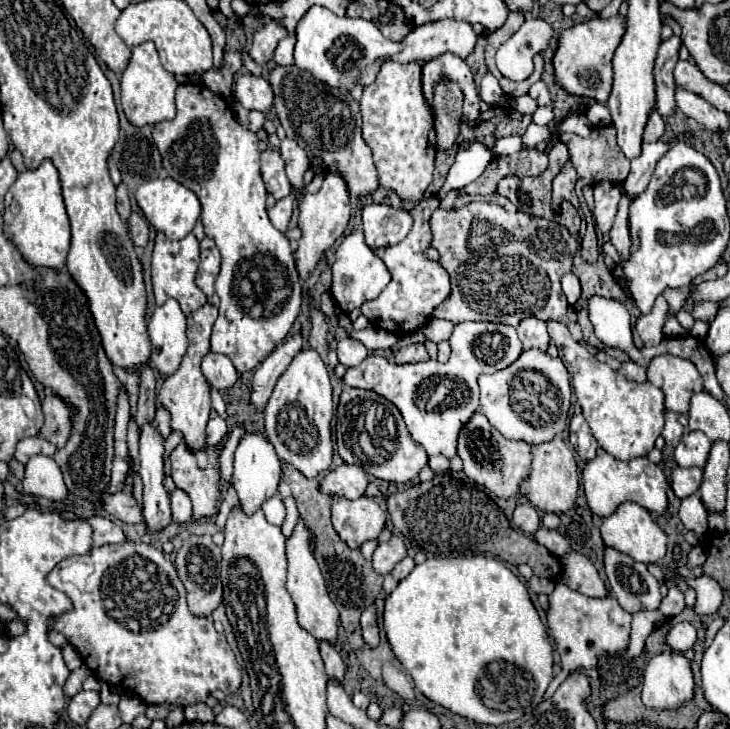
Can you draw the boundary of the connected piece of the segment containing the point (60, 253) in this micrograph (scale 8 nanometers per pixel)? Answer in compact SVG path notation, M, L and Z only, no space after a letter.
M44 160L36 170L18 174L6 194L4 222L8 238L30 264L48 268L60 268L66 264L66 254L70 248L70 222L62 200L58 170L50 160Z

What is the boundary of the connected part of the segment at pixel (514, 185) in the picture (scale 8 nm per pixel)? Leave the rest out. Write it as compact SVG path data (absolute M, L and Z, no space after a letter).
M512 176L512 178L504 178L498 184L498 194L510 198L510 200L518 200L518 188L520 188L520 178Z

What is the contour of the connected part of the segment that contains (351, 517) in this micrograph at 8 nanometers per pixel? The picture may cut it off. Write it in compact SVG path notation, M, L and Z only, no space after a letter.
M334 496L332 524L350 548L360 548L366 540L378 538L384 530L386 514L372 498L360 496L358 500L348 500L344 496Z

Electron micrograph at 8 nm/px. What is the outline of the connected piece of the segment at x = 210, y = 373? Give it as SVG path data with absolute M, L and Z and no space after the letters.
M214 352L204 356L204 360L202 360L202 374L218 390L230 388L238 380L238 372L232 366L230 358L224 356L224 354L214 354Z

